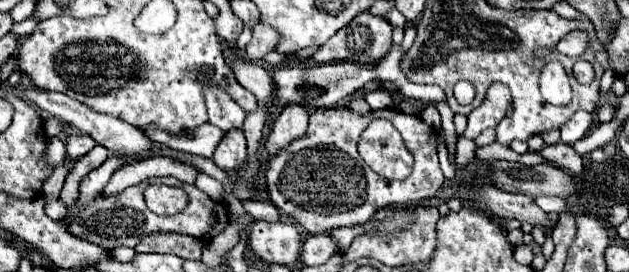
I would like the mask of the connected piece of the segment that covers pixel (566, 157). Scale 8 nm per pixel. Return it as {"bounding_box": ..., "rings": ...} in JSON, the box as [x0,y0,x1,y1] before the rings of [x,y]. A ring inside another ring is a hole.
{"bounding_box":[540,142,582,177],"rings":[[[560,142],[543,148],[540,153],[549,162],[553,161],[560,168],[567,168],[572,176],[579,177],[579,172],[582,172],[581,155],[576,153],[571,145]]]}

